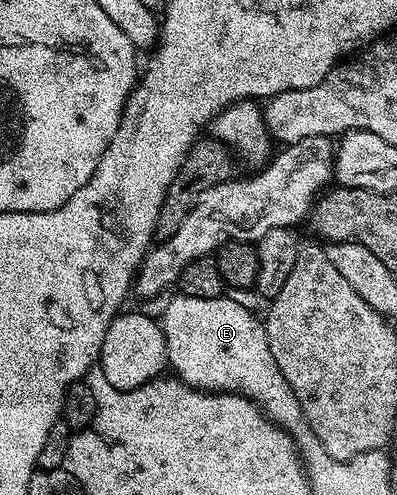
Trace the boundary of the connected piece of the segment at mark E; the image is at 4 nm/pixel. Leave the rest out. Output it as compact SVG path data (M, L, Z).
M180 292L174 295L160 324L169 353L168 365L176 377L188 386L206 392L221 392L221 384L235 384L234 394L239 394L239 388L243 388L243 392L253 390L252 396L255 396L255 403L260 407L264 402L281 402L285 394L293 394L291 384L287 384L283 372L279 372L279 364L275 364L275 356L271 356L262 319L254 311L243 308L229 296L203 300L199 296L187 296Z

